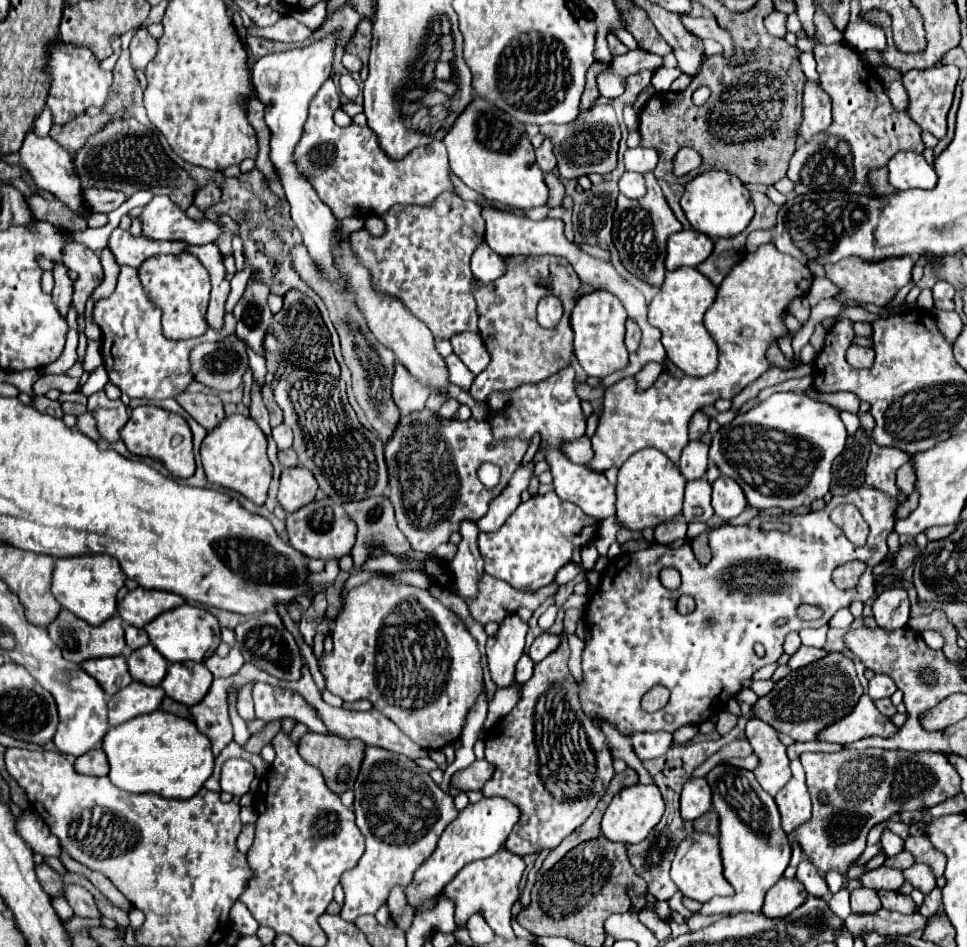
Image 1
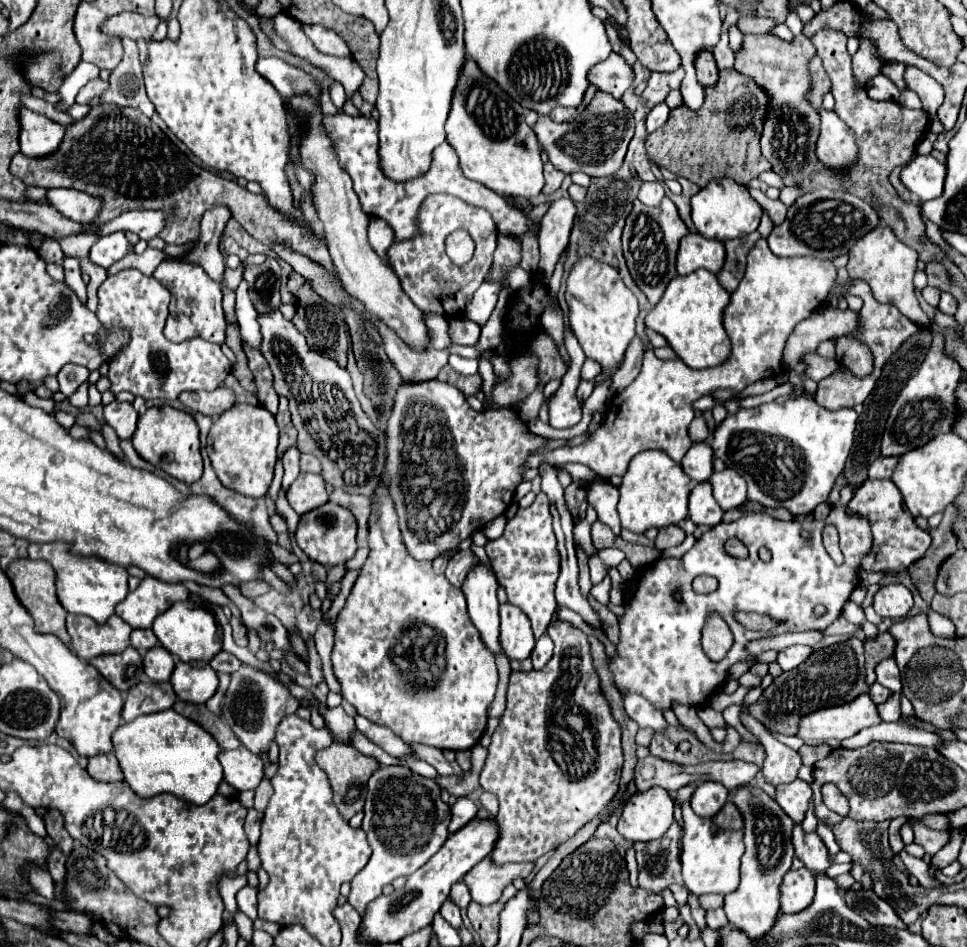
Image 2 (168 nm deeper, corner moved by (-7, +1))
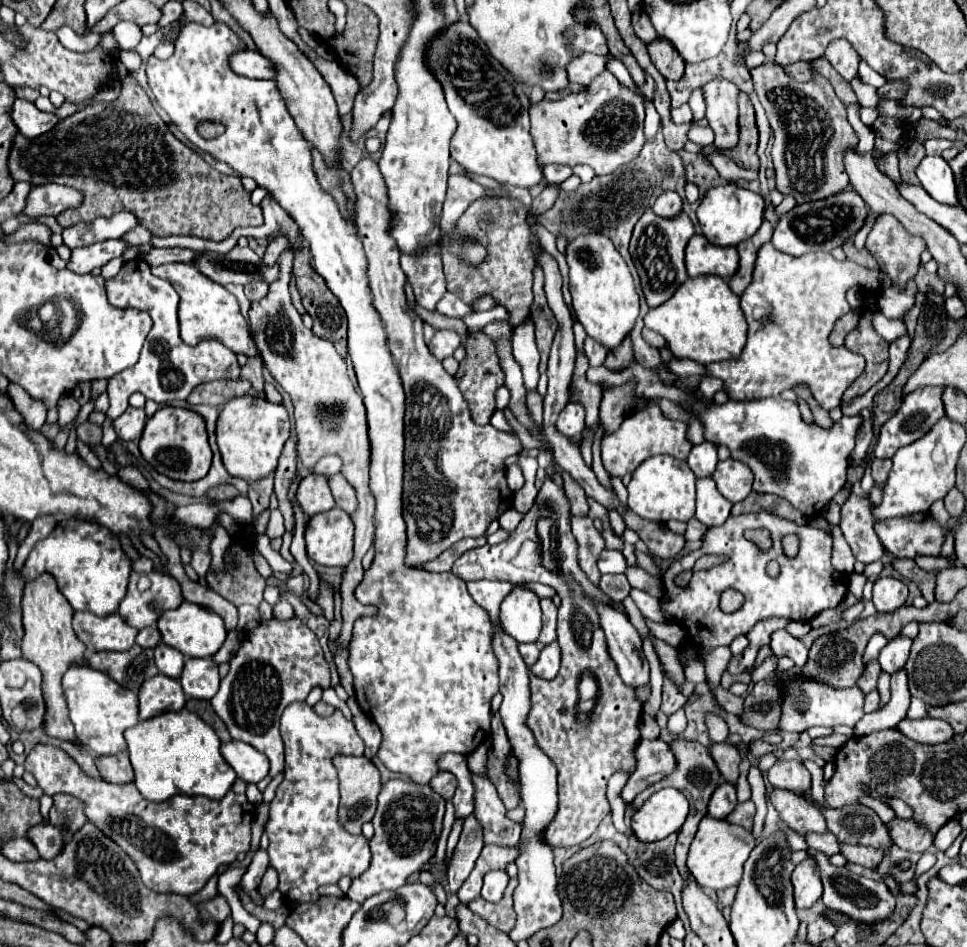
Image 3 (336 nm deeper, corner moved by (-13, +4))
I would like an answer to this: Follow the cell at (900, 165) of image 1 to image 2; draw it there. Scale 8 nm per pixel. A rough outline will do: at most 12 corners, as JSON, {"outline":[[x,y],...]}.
{"outline":[[916,156],[902,170],[904,186],[922,202],[938,198],[946,166]]}

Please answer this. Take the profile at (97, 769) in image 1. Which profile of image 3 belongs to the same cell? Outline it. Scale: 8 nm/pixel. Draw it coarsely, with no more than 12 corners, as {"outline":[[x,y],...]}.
{"outline":[[126,751],[96,757],[100,777],[108,783],[128,783],[134,771]]}

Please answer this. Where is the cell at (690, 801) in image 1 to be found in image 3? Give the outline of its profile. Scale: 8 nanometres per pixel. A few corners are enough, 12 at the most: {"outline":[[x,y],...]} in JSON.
{"outline":[[720,783],[708,803],[708,815],[726,819],[736,807],[734,785]]}

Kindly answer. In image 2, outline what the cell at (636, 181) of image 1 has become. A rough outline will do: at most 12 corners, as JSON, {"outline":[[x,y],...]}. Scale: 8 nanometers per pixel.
{"outline":[[644,182],[640,202],[660,206],[666,196],[660,182]]}

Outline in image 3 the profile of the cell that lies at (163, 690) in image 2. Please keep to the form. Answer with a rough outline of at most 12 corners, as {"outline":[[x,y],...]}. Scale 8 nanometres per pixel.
{"outline":[[156,675],[138,691],[140,719],[180,711],[182,685]]}

